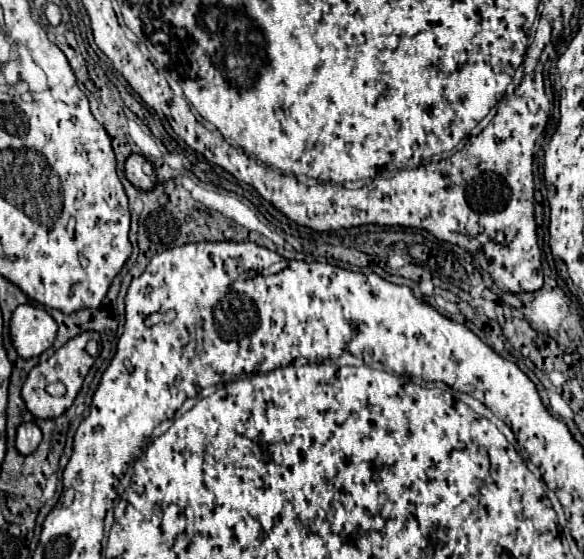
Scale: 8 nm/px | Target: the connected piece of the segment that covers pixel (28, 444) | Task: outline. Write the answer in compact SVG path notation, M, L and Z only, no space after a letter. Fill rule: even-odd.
M25 422L17 428L17 450L21 454L31 454L41 442L41 428L35 422Z

